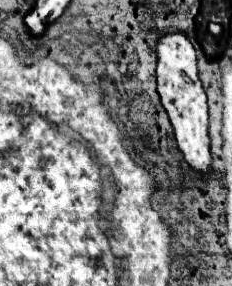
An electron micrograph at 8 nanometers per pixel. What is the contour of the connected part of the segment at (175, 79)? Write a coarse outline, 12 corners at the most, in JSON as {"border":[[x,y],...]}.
{"border":[[183,32],[157,40],[157,92],[177,146],[211,164],[207,96]]}

